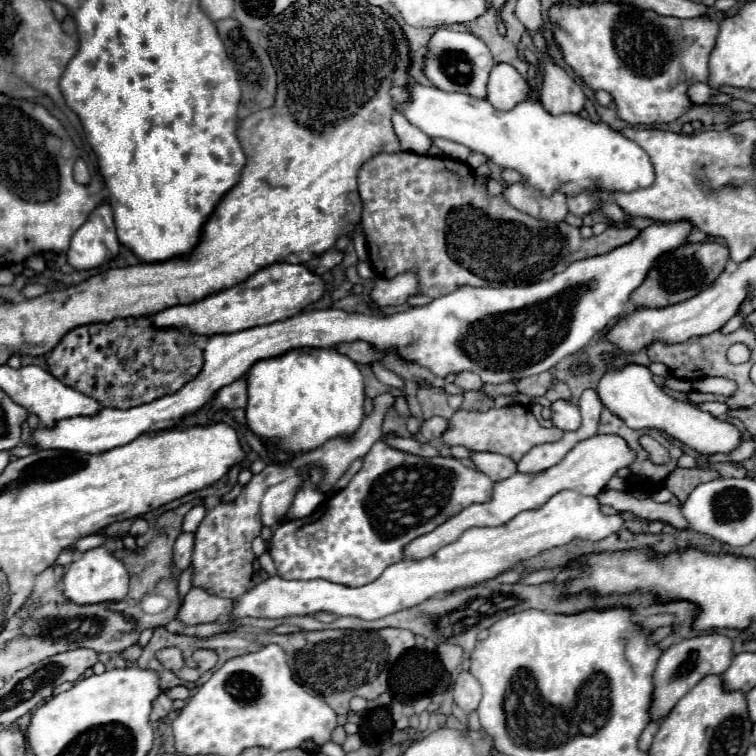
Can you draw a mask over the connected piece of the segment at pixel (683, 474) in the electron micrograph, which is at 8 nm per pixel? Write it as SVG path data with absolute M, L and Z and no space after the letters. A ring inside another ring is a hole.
M694 467L694 469L676 469L668 479L666 479L666 489L670 493L676 495L676 499L680 501L680 505L688 499L688 495L704 481L712 481L712 479L718 479L720 473L706 467Z

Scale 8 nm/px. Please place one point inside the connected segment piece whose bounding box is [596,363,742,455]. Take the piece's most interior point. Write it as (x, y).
(630, 393)

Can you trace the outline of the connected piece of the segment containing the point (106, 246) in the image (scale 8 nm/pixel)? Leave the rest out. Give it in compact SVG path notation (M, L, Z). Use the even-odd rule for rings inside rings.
M108 203L98 205L86 219L86 223L72 235L68 249L68 263L74 269L94 269L106 265L118 255L120 243L116 237L112 207Z

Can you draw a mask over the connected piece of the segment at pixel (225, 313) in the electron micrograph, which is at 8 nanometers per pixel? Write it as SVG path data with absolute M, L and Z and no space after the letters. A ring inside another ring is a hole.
M274 263L270 267L260 269L256 275L248 277L246 281L224 289L220 293L208 295L202 301L190 305L176 305L164 309L154 315L152 323L158 329L188 329L196 335L222 335L222 333L236 333L258 325L268 325L280 319L288 319L298 315L306 305L318 301L324 293L324 281L320 275L314 275L304 265L290 265L290 263Z

